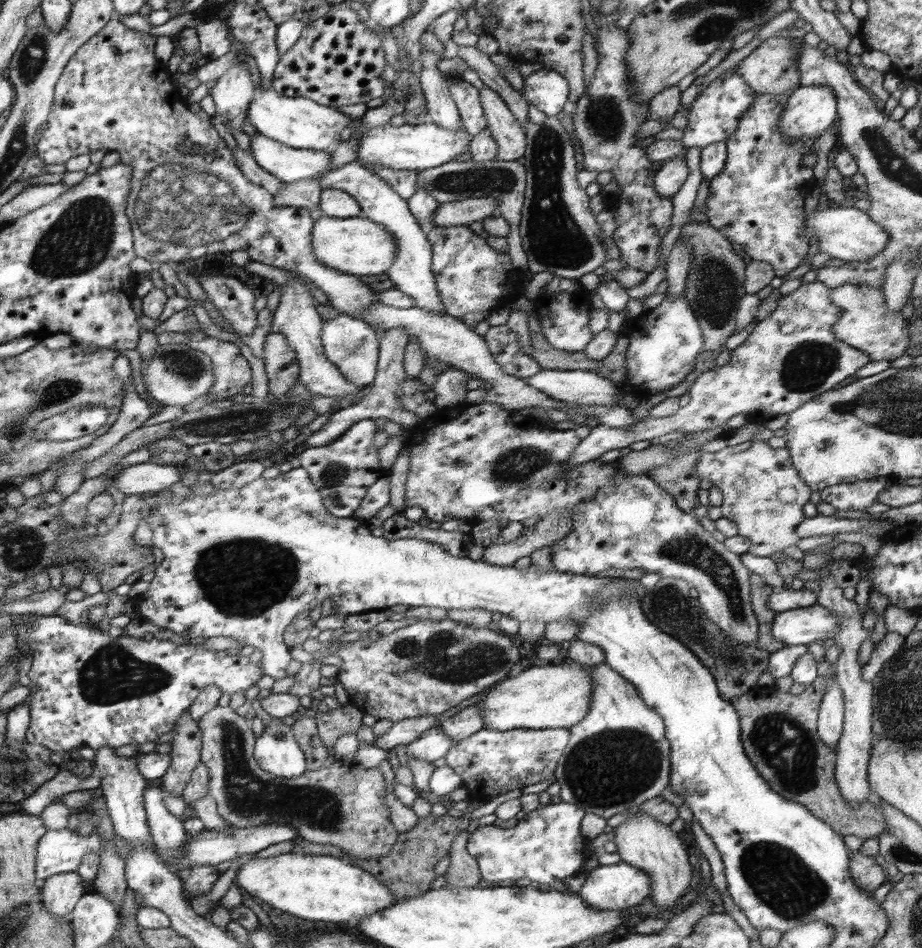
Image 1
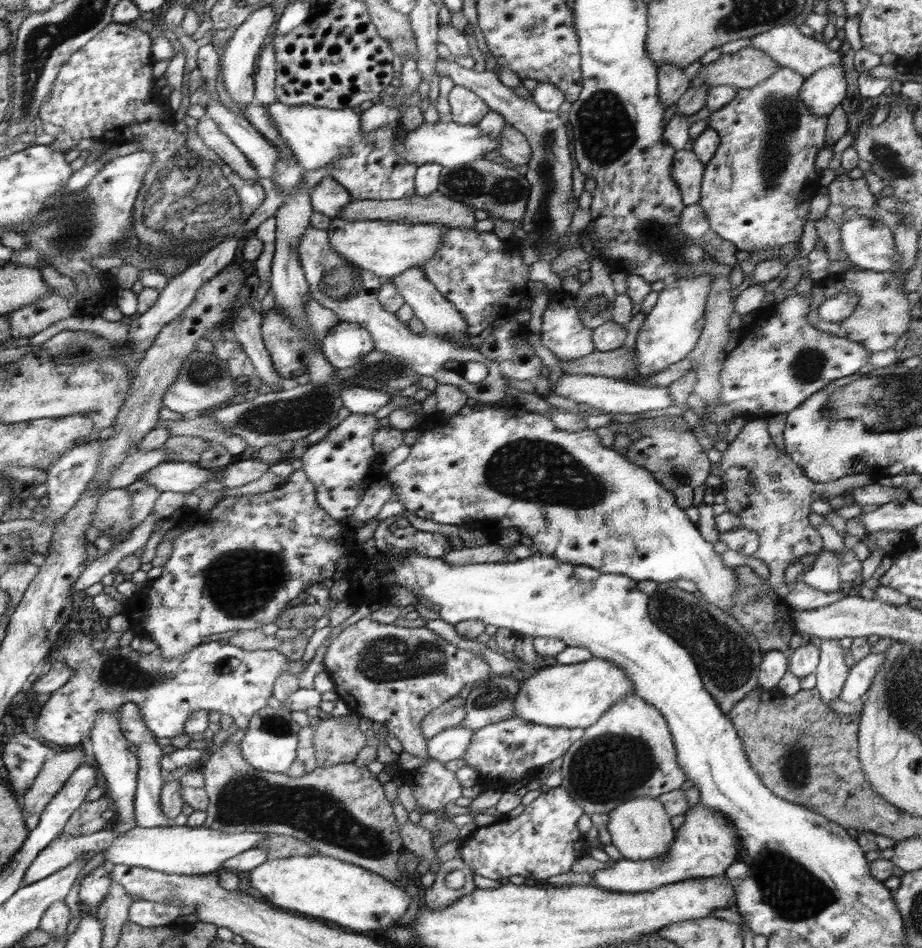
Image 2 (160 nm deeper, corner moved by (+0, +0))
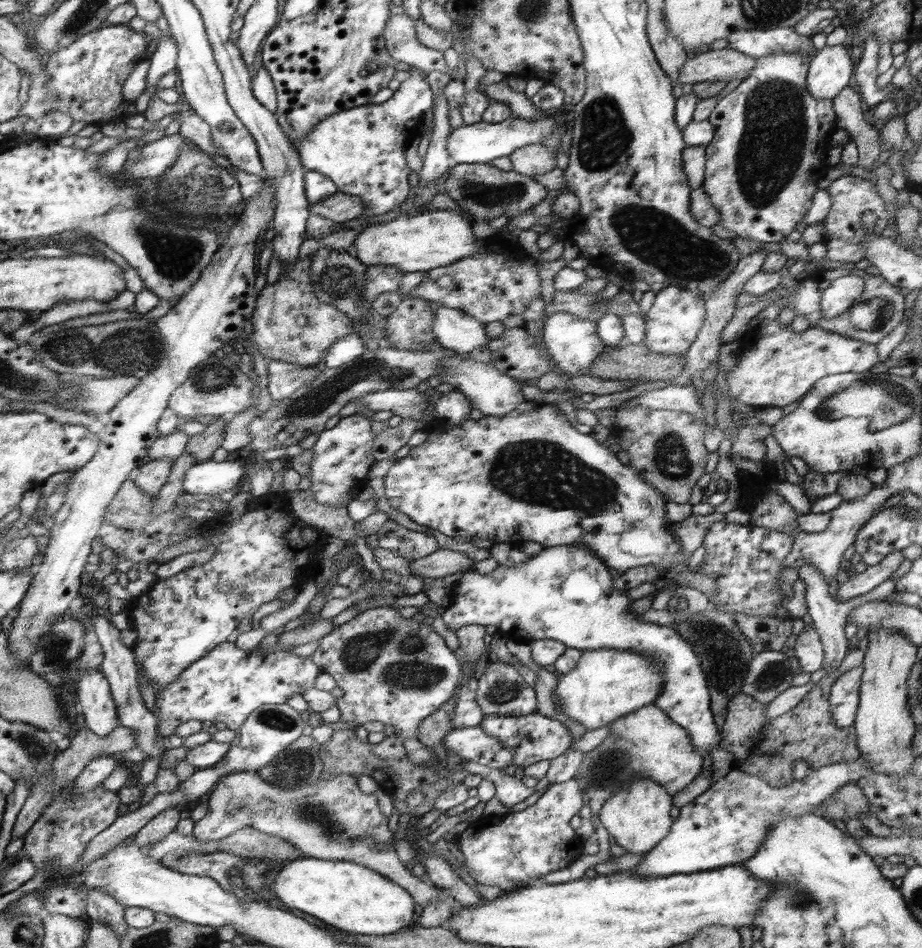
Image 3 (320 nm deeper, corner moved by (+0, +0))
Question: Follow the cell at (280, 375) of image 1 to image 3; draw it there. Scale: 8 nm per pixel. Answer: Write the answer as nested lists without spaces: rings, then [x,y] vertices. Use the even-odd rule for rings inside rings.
[[[310,259],[300,260],[288,276],[278,279],[274,284],[266,285],[260,291],[257,309],[253,310],[252,334],[250,340],[265,360],[280,360],[303,367],[315,367],[328,353],[328,349],[342,338],[355,332],[353,320],[339,308],[322,302],[314,292],[314,285],[310,280]]]

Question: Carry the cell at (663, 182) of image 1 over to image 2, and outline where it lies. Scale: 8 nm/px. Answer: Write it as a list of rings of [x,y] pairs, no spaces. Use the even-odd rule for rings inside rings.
[[[692,149],[677,150],[672,161],[672,176],[680,190],[683,204],[699,204],[705,164]]]

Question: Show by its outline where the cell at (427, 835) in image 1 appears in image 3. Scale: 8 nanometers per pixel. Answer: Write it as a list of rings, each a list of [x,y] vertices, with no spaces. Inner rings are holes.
[[[250,827],[237,830],[219,842],[222,852],[246,859],[268,859],[277,864],[300,858],[301,853],[293,844]]]

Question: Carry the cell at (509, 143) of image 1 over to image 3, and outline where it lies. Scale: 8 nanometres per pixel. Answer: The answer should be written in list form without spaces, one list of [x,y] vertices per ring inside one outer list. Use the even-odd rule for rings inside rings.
[[[531,144],[515,150],[510,156],[513,169],[522,176],[535,178],[556,168],[555,154],[544,145]]]

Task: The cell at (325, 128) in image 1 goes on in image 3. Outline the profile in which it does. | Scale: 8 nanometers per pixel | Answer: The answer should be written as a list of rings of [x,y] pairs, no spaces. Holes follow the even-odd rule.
[[[412,67],[410,76],[400,83],[391,98],[381,104],[372,106],[359,106],[348,110],[341,110],[332,116],[324,118],[299,140],[298,152],[303,168],[306,171],[319,172],[333,179],[337,183],[338,192],[358,196],[362,203],[368,207],[368,214],[384,214],[400,207],[408,198],[410,184],[408,174],[410,168],[404,158],[404,150],[415,136],[414,130],[418,128],[426,110],[432,108],[432,90],[426,79],[426,72],[421,68]]]

